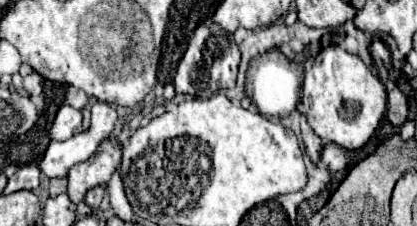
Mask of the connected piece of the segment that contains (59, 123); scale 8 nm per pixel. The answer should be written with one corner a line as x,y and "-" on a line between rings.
63,105
57,111
57,117
55,117
53,125
51,125
49,135
55,141
67,141
77,133
81,133
81,111
73,109
69,105

